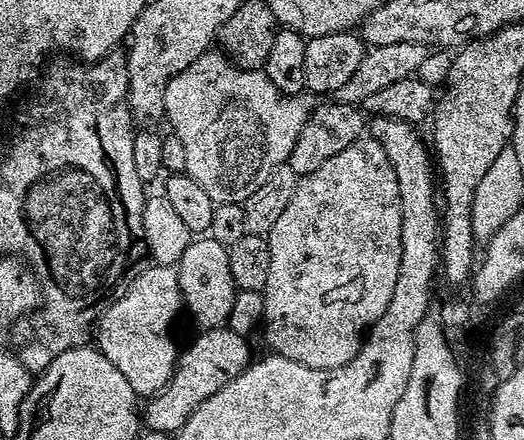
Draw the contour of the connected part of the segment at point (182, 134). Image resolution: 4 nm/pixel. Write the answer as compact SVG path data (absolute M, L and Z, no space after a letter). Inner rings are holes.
M220 49L202 52L182 69L182 73L174 76L164 94L164 113L167 122L172 122L171 134L176 135L186 149L186 173L210 193L215 204L243 203L254 189L265 183L274 169L287 164L294 141L298 141L298 133L302 133L302 125L306 125L313 106L313 100L307 94L284 94L263 70L237 67Z

